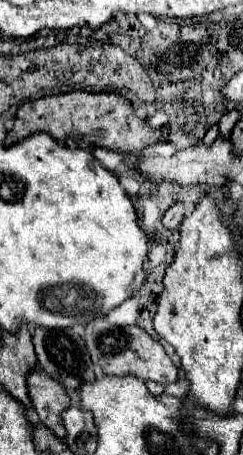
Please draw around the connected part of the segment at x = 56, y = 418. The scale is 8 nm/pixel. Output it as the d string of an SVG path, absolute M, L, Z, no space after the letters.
M42 368L28 372L28 394L34 410L40 416L40 422L52 430L58 438L64 438L66 430L60 422L60 412L70 406L70 398L62 384L50 378Z

